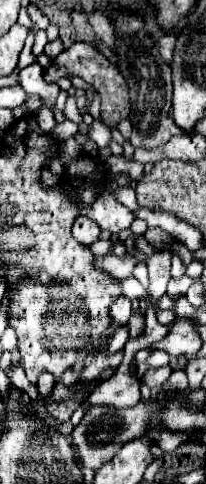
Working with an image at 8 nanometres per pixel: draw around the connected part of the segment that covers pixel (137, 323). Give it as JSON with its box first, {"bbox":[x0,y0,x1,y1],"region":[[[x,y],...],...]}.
{"bbox":[129,310,145,337],"region":[[[140,310],[134,311],[129,319],[129,332],[131,332],[131,337],[138,337],[143,329],[145,324],[145,318],[142,315]]]}

